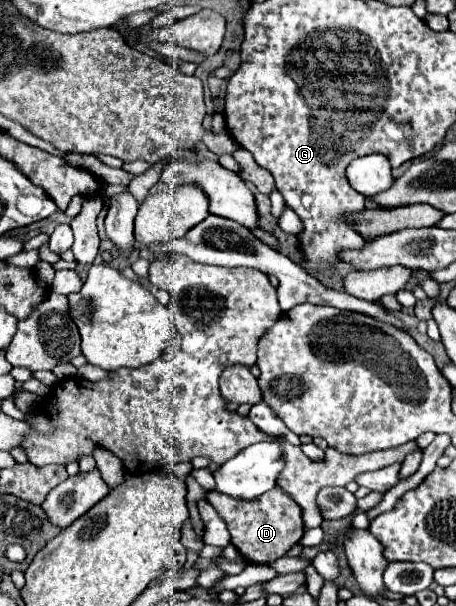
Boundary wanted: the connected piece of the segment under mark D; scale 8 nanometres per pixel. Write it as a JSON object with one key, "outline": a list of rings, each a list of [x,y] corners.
{"outline":[[[279,488],[265,492],[261,500],[253,500],[249,504],[241,500],[229,500],[229,496],[217,496],[217,492],[209,492],[207,500],[225,520],[231,532],[231,544],[251,564],[271,564],[273,560],[283,558],[303,536],[301,508]]]}

